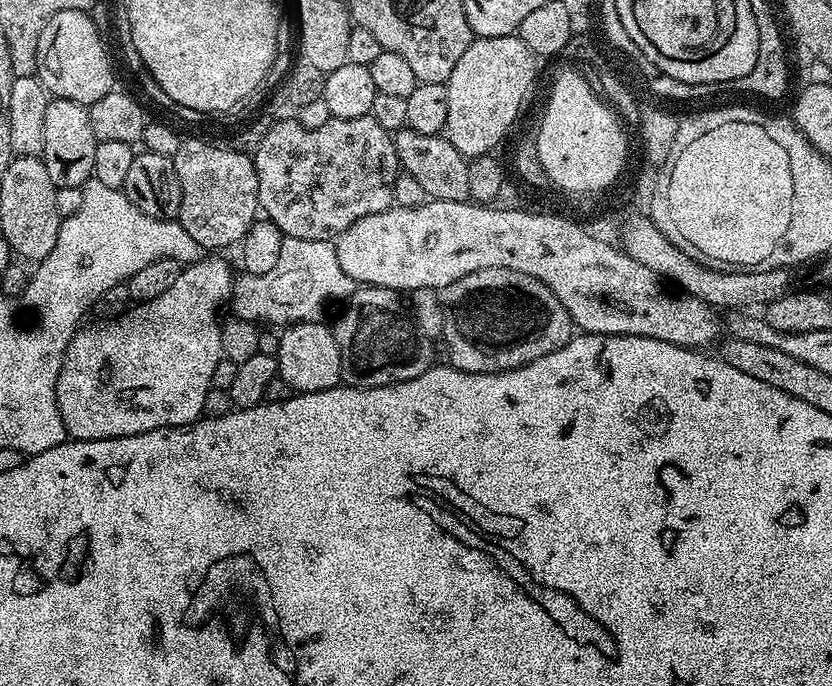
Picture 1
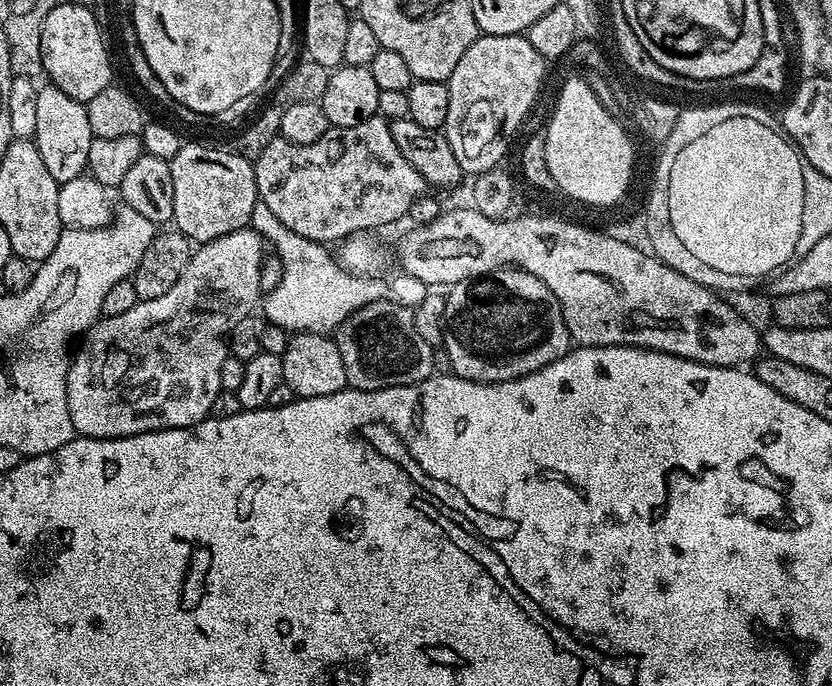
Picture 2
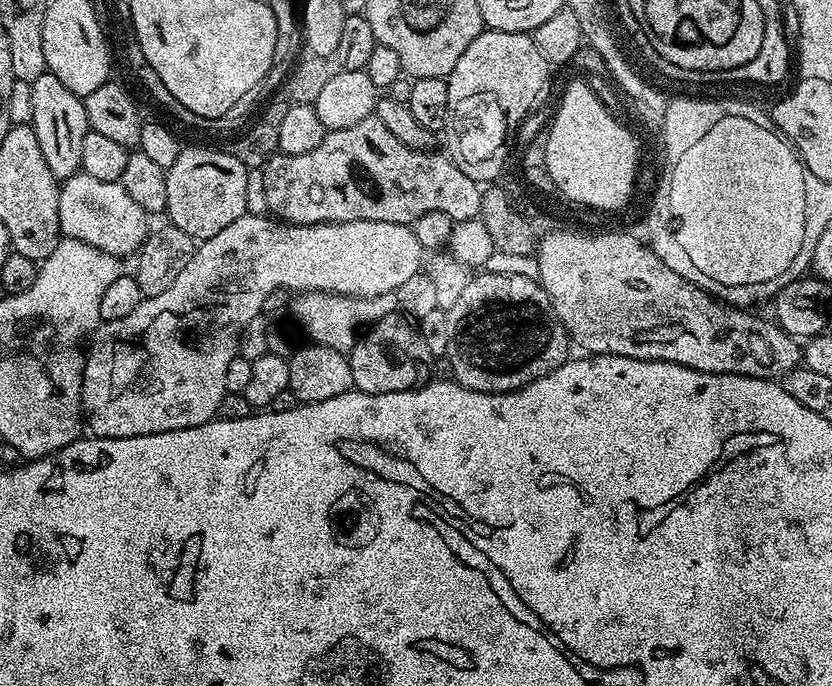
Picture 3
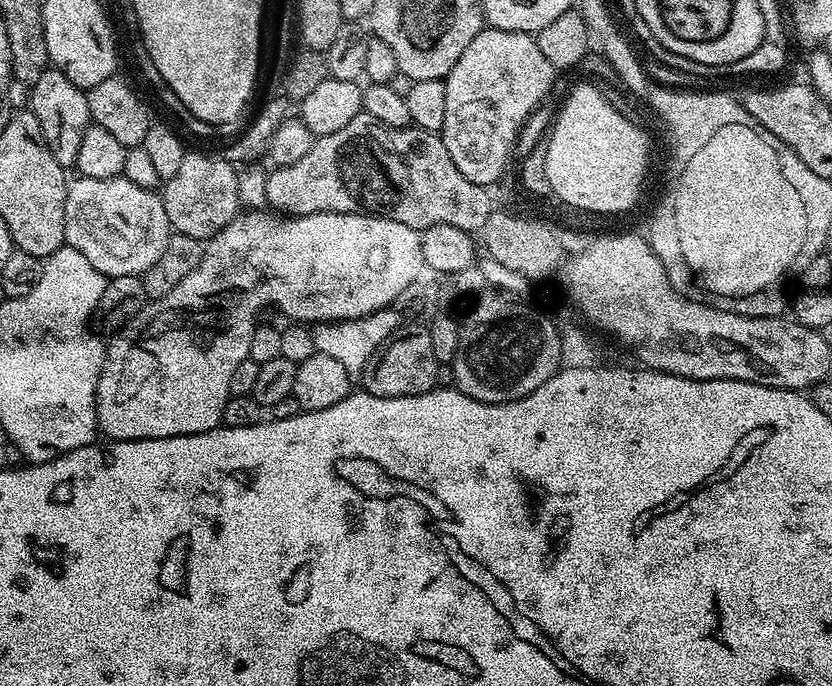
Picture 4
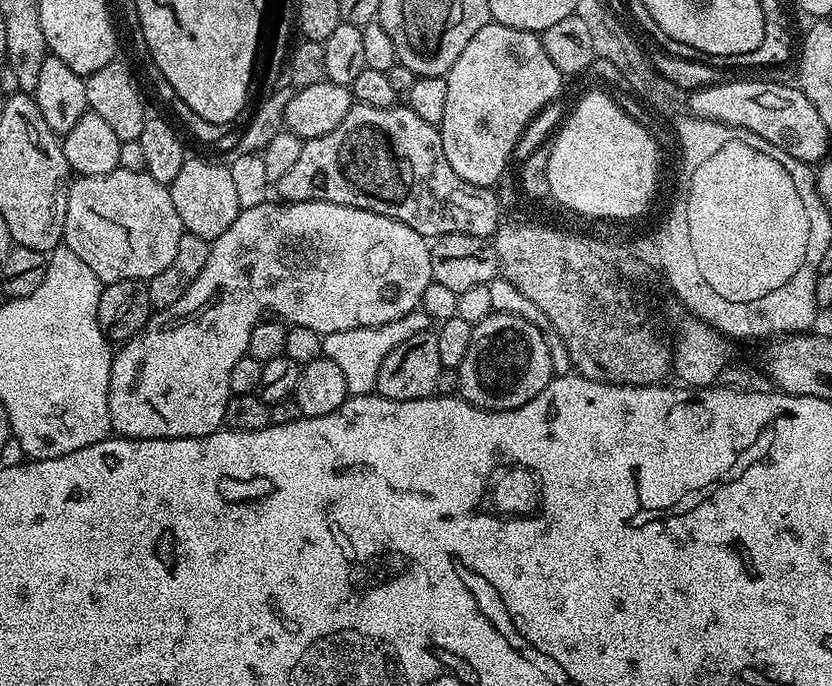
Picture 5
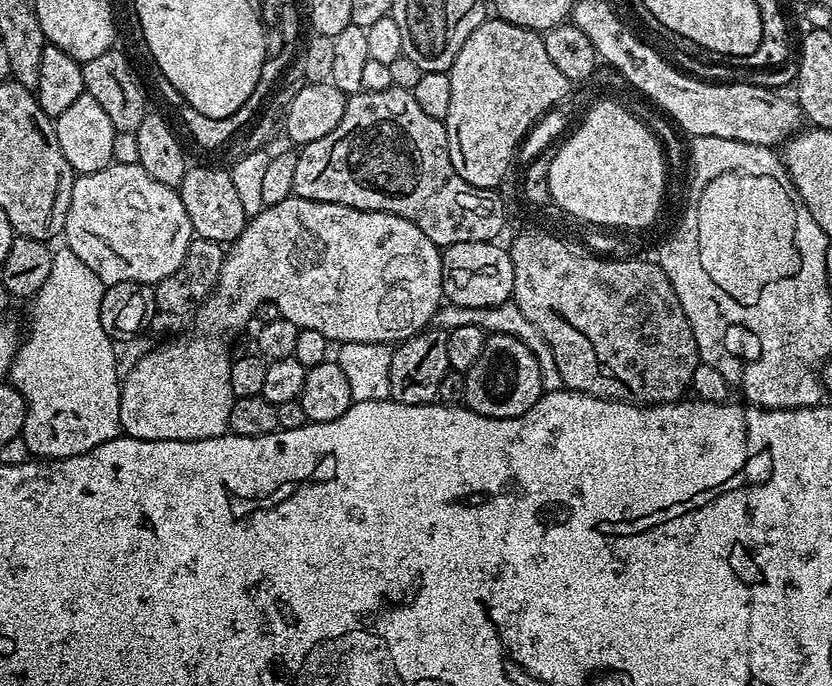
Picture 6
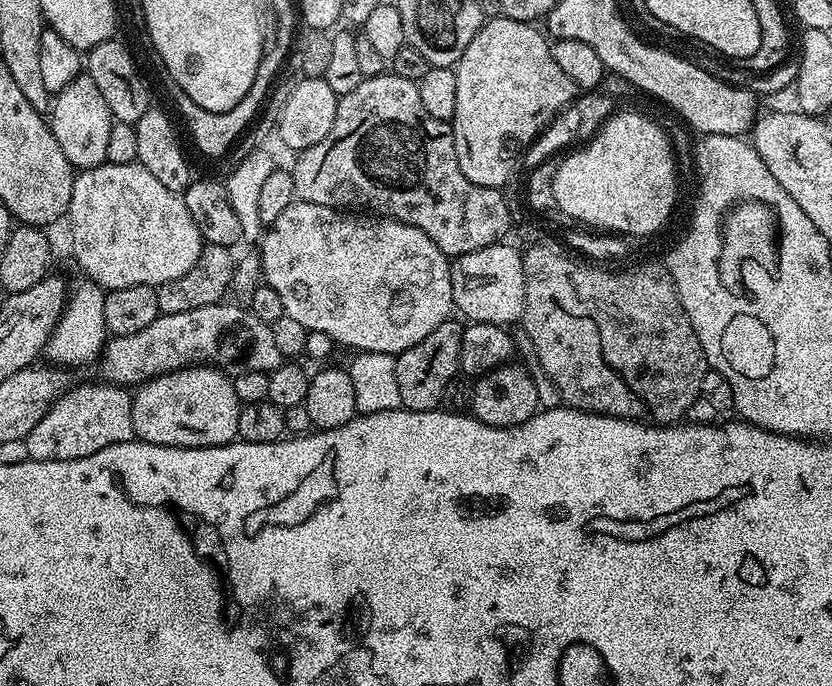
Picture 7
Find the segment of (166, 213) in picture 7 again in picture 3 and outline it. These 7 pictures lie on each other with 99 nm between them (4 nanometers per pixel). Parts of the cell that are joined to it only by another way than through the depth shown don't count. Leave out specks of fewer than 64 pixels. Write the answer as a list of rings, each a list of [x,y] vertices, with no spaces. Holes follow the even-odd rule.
[[[83,174],[70,176],[61,183],[58,218],[61,233],[67,239],[81,240],[117,258],[131,257],[150,231],[149,213],[144,212],[130,194],[126,194],[119,182],[98,182],[98,178]]]

